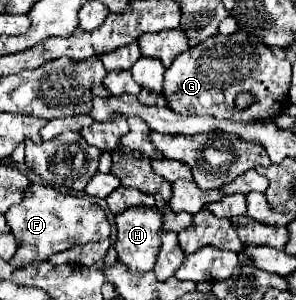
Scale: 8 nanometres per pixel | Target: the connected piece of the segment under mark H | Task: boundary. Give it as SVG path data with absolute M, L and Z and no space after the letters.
M131 207L119 215L117 221L117 257L123 261L131 273L143 275L153 271L155 259L159 255L161 239L159 231L163 219L155 207Z

